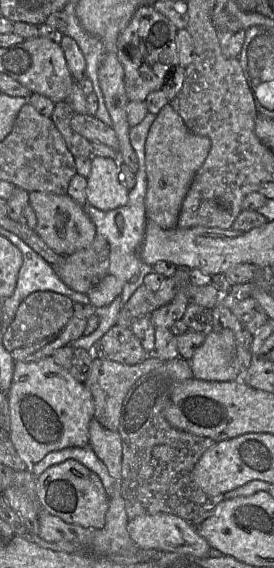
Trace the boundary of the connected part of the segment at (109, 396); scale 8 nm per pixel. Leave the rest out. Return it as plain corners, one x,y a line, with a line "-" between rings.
154,354
148,355
145,360
135,365
127,365
94,357
90,373
84,382
94,401
94,418
105,428
112,431
118,430
122,404
128,391
140,377
149,373
162,363
163,360

